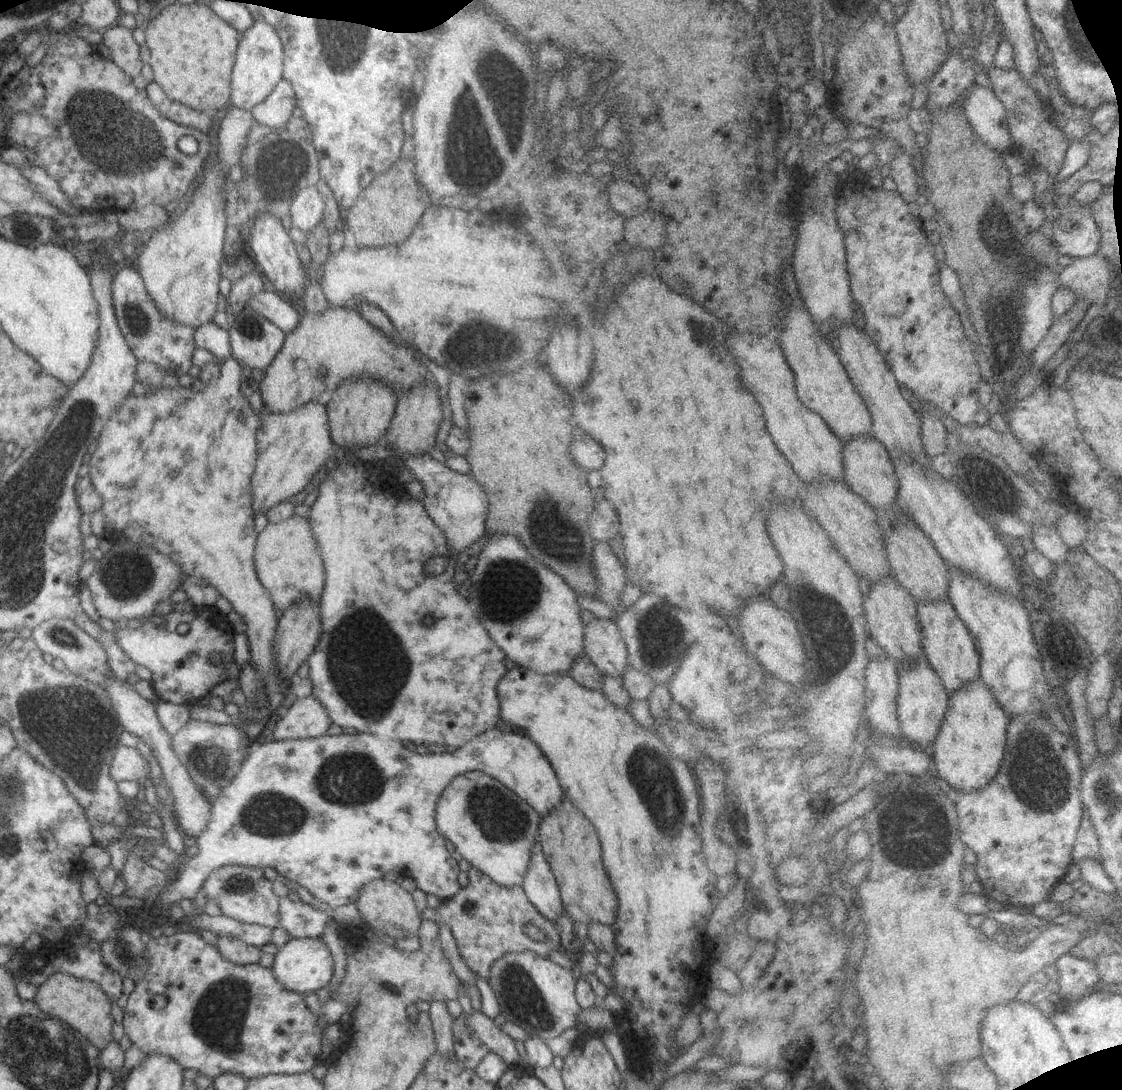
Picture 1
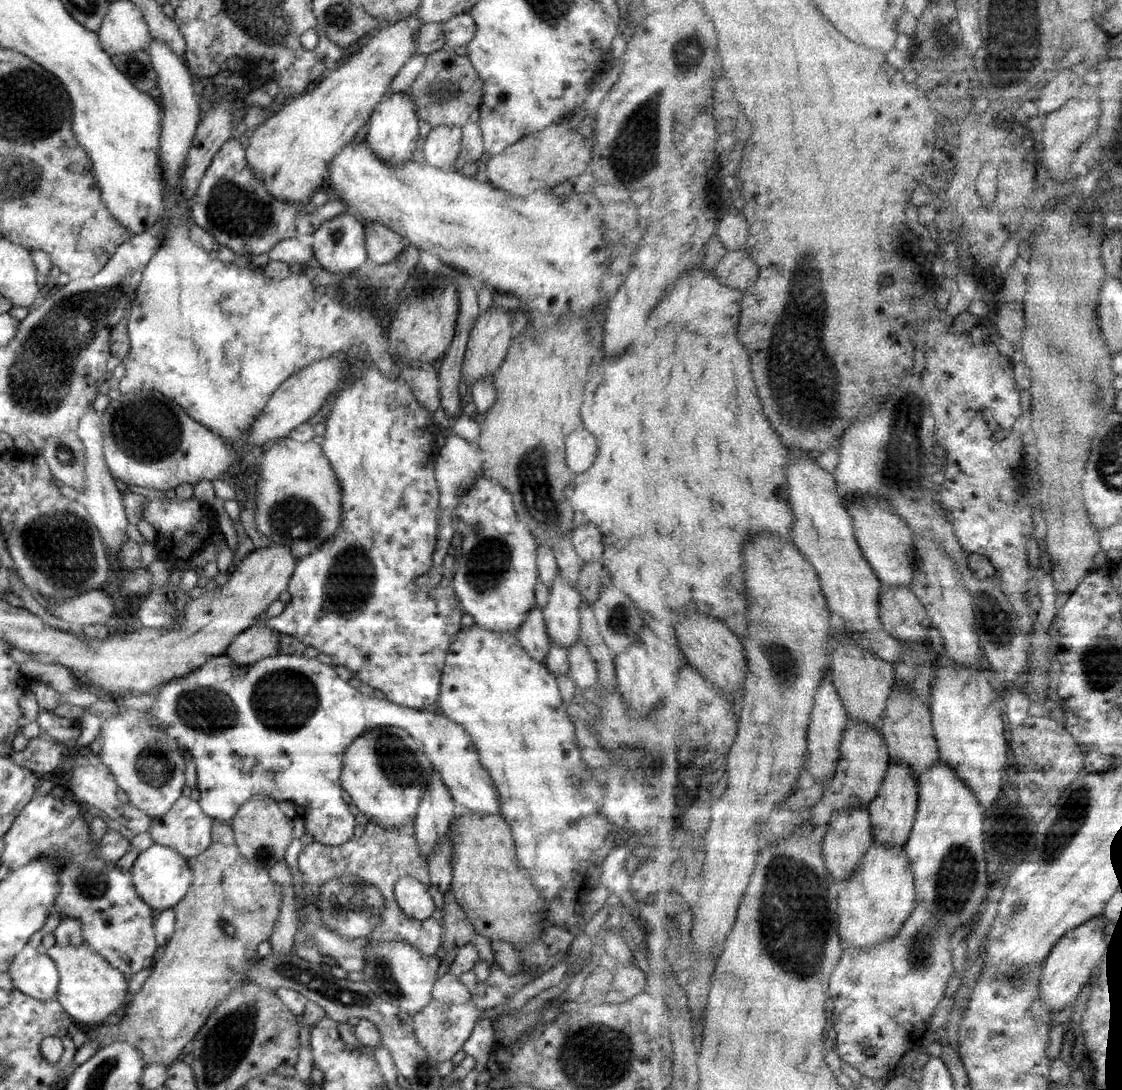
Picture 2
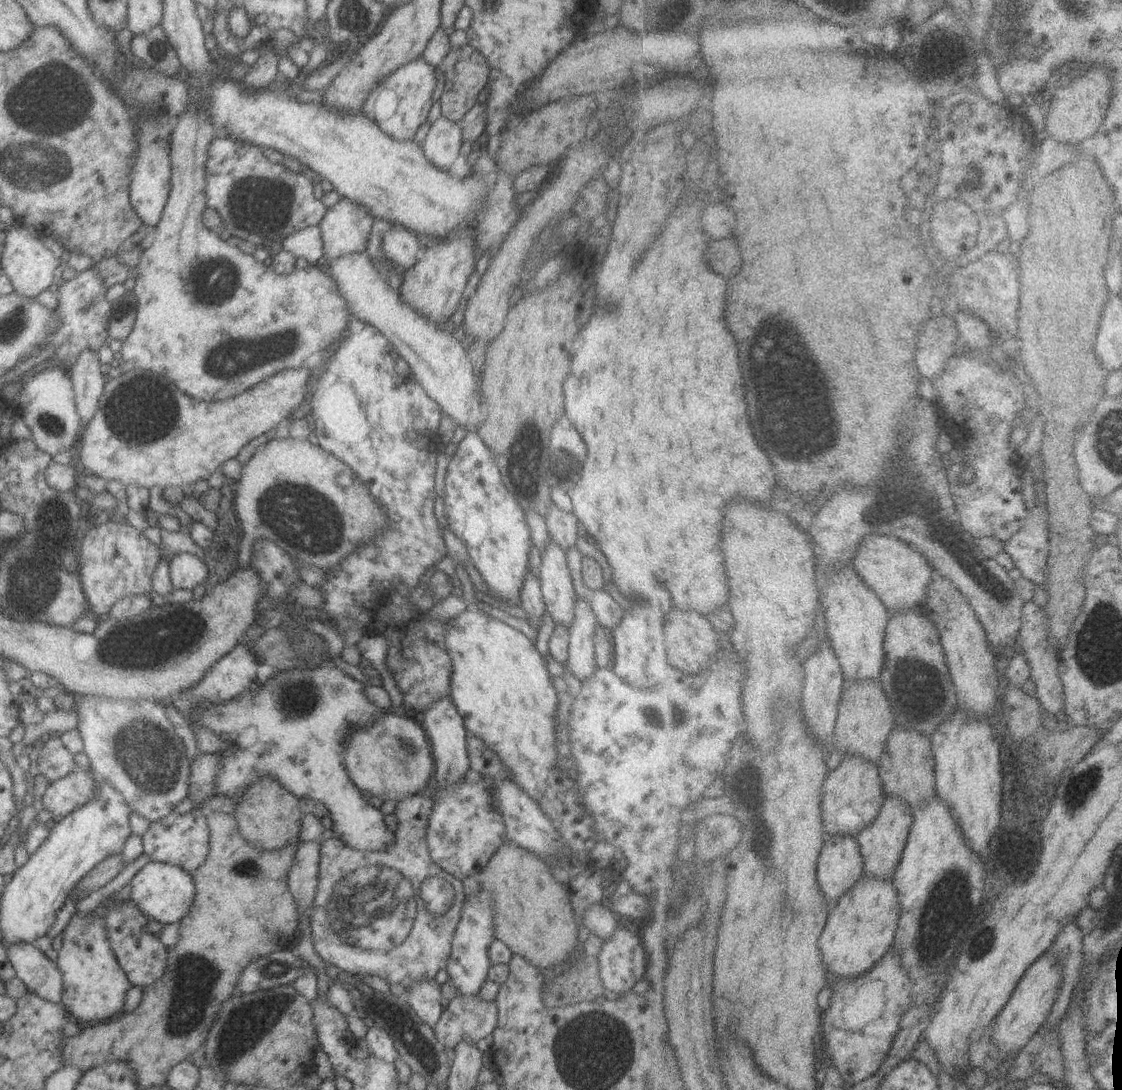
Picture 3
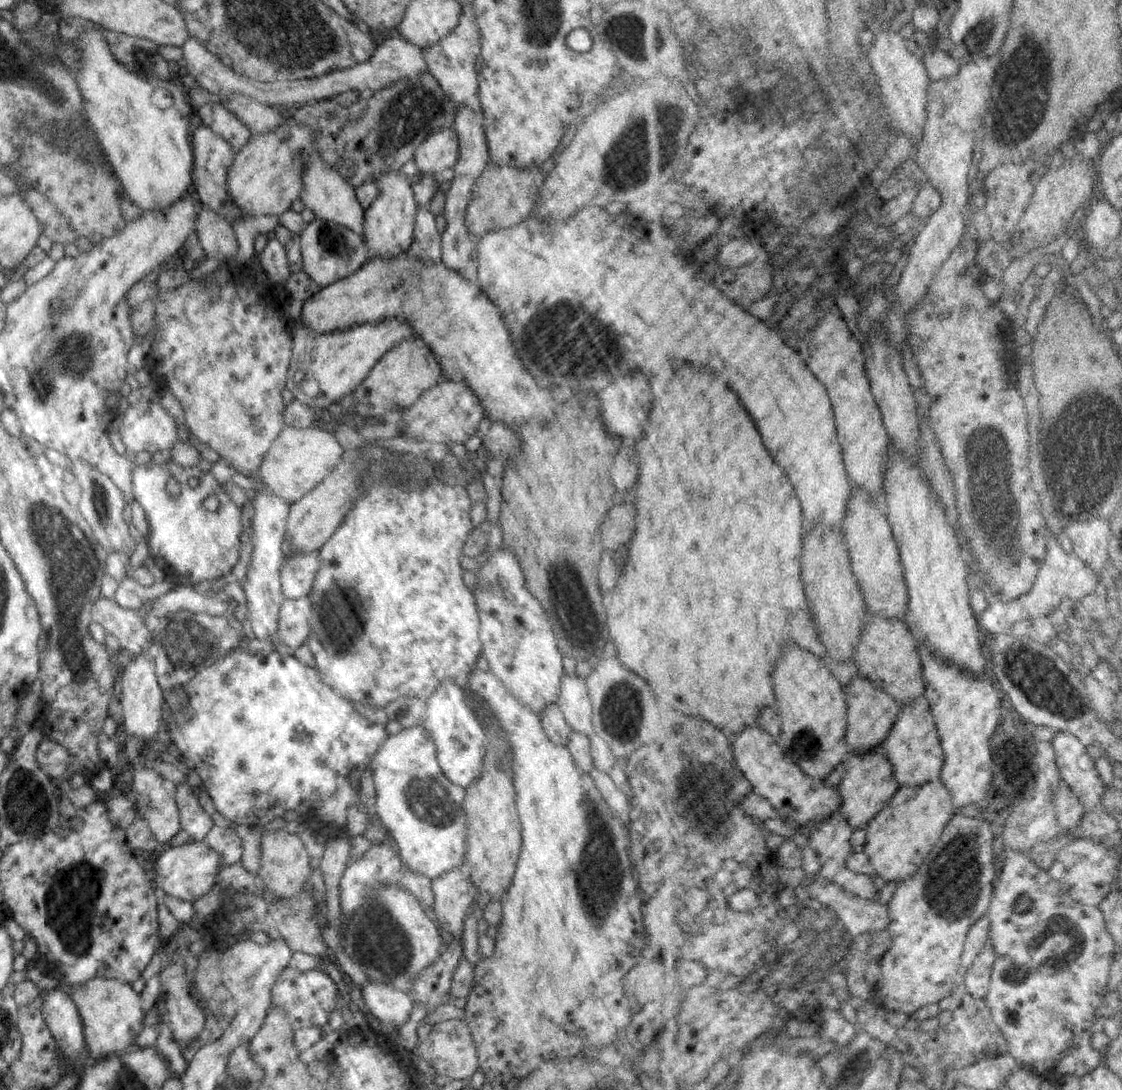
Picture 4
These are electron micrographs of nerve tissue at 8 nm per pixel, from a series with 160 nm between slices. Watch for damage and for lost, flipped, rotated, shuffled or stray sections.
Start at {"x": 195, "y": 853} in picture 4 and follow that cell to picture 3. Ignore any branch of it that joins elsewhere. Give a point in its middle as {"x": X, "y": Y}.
{"x": 164, "y": 892}

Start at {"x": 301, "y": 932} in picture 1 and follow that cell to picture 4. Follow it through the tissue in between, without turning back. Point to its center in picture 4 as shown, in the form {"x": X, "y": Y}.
{"x": 194, "y": 820}

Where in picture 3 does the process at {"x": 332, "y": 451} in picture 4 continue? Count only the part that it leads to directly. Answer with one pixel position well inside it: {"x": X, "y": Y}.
{"x": 291, "y": 496}

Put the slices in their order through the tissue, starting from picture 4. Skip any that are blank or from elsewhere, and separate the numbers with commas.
4, 1, 2, 3

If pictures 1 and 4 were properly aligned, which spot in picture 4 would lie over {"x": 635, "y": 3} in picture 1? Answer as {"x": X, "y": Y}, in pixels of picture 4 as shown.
{"x": 819, "y": 67}

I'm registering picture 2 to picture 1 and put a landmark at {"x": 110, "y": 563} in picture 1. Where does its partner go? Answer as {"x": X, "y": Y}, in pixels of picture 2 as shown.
{"x": 134, "y": 412}

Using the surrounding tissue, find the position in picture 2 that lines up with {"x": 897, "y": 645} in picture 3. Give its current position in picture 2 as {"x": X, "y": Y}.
{"x": 899, "y": 645}

